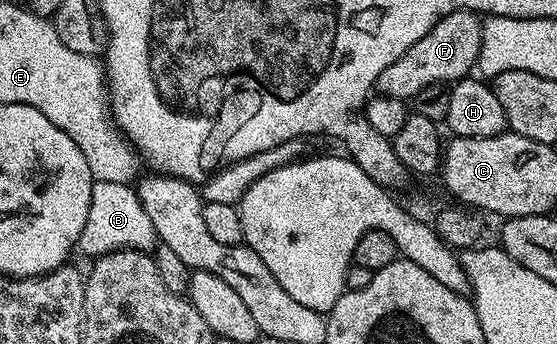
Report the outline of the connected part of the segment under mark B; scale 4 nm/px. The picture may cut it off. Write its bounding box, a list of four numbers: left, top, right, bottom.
[78,181,157,260]

